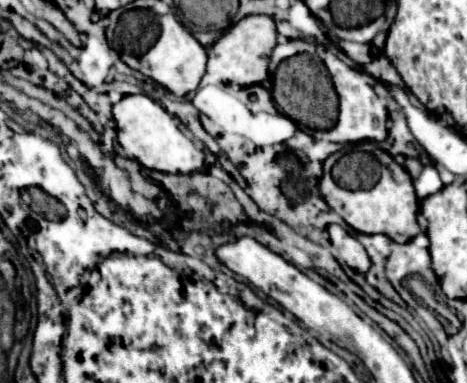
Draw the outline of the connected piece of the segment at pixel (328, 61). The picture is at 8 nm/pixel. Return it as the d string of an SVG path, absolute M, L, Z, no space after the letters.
M320 45L320 59L324 61L324 65L330 71L332 83L336 87L336 93L340 97L340 115L338 121L332 129L328 131L314 131L316 139L324 139L324 141L334 141L334 143L354 143L354 141L384 141L388 135L388 111L384 107L384 103L378 99L378 95L374 93L374 89L364 81L364 75L352 67L348 67L344 61L340 61L328 47Z

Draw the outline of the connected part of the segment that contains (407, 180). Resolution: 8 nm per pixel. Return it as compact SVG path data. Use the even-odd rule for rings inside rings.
M380 151L380 179L372 189L352 191L352 189L338 187L334 179L330 177L330 163L328 163L328 171L324 171L320 179L318 189L326 205L334 213L338 213L358 233L382 233L382 235L388 235L396 243L406 243L420 233L420 225L416 221L418 197L414 193L412 177L386 151Z

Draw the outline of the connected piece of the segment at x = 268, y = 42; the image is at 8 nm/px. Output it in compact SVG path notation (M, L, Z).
M248 15L240 19L208 47L206 71L218 75L226 83L236 83L242 87L262 83L268 79L268 61L276 45L276 35L276 25L268 15Z

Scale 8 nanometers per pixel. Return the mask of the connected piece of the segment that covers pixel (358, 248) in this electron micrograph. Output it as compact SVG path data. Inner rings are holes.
M328 225L328 233L330 233L330 241L332 245L338 249L340 259L352 267L358 273L366 273L370 269L370 257L366 253L366 249L358 243L356 237L352 237L346 229L342 229L340 225Z

